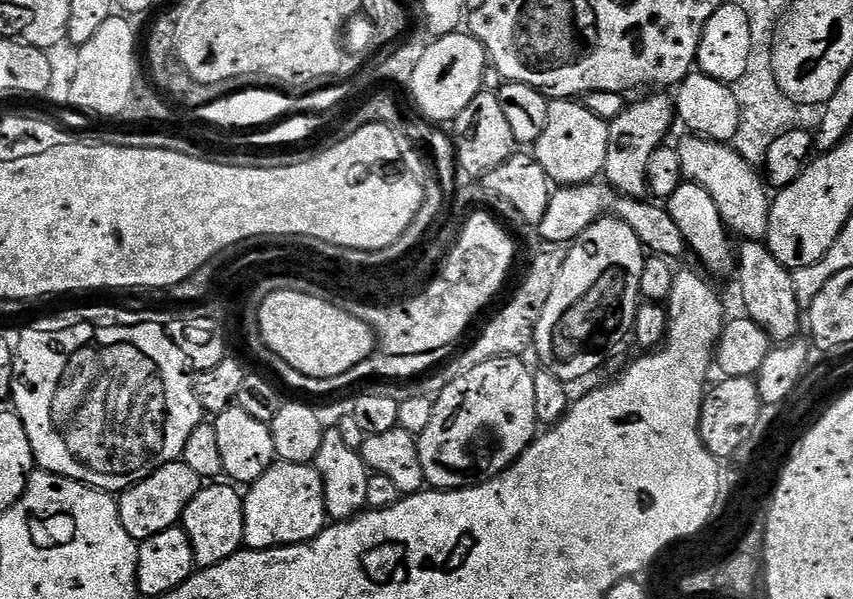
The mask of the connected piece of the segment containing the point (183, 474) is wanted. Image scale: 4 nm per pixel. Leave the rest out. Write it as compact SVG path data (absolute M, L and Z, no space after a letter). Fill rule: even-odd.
M183 459L163 464L137 484L131 484L119 493L116 501L122 526L126 526L126 534L130 534L130 538L139 542L146 538L154 538L154 534L162 534L162 530L177 527L183 521L186 506L194 502L194 494L198 494L201 487L200 476L194 474L194 470L190 470L190 466L186 466Z

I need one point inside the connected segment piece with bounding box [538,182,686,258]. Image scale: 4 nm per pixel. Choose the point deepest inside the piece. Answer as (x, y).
(571, 209)

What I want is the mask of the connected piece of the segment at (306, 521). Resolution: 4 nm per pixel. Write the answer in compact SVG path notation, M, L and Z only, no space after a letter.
M273 463L243 497L245 549L266 550L287 544L306 544L326 527L328 511L324 505L322 478L312 464Z

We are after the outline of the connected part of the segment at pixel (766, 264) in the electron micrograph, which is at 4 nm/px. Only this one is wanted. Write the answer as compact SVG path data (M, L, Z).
M747 240L741 243L741 248L737 249L737 271L738 278L742 288L742 302L746 305L745 312L749 319L755 321L756 324L763 326L773 343L788 343L799 335L799 328L802 328L802 309L800 308L797 298L795 283L792 278L791 269L782 266L773 254L767 248L763 241Z

